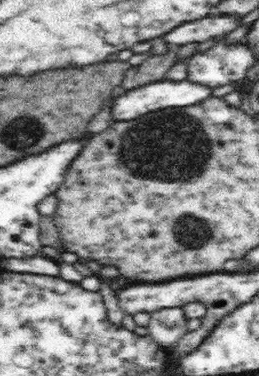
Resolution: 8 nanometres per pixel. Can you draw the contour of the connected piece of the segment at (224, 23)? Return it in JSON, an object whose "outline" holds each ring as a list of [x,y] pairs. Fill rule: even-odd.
{"outline":[[[202,18],[202,20],[194,20],[194,22],[183,22],[172,28],[168,34],[163,34],[164,43],[174,46],[180,44],[182,46],[188,43],[202,43],[218,36],[220,33],[232,32],[238,29],[238,18]]]}

